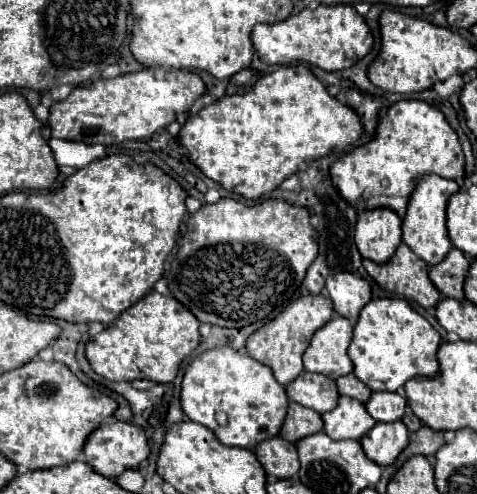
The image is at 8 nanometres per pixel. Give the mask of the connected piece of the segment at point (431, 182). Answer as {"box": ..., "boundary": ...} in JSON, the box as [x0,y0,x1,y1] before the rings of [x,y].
{"box":[402,174,460,266],"boundary":[[[430,174],[430,176],[420,176],[420,180],[416,180],[414,190],[410,194],[406,216],[402,218],[402,240],[428,266],[438,264],[446,256],[446,252],[452,248],[448,232],[446,232],[446,210],[444,208],[446,208],[446,200],[454,192],[458,192],[458,188],[460,186],[454,180],[442,178],[438,174]]]}

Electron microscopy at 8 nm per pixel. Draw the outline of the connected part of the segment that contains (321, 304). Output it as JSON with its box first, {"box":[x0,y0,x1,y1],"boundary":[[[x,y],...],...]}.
{"box":[246,294,334,386],"boundary":[[[322,294],[300,296],[298,300],[290,302],[274,320],[260,326],[246,340],[246,352],[248,352],[250,358],[254,358],[254,360],[266,364],[268,368],[272,368],[274,378],[282,386],[286,386],[292,380],[296,380],[296,376],[304,370],[302,354],[312,340],[312,332],[316,332],[320,326],[324,326],[332,318],[332,314],[334,314],[334,308],[332,308],[328,296],[322,296]]]}

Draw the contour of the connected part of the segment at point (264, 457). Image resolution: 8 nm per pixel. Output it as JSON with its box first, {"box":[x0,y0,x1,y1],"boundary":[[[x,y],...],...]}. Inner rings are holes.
{"box":[254,436,298,478],"boundary":[[[276,436],[264,440],[254,448],[258,462],[262,464],[268,478],[290,478],[298,472],[298,454],[292,442]]]}

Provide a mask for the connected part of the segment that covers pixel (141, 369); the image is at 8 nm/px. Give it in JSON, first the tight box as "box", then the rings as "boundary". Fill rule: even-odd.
{"box":[86,292,198,384],"boundary":[[[150,292],[134,306],[122,312],[118,320],[106,326],[98,336],[86,342],[86,358],[92,370],[114,382],[130,382],[146,378],[158,384],[168,384],[178,374],[180,362],[198,346],[198,320],[178,304],[170,294]]]}

